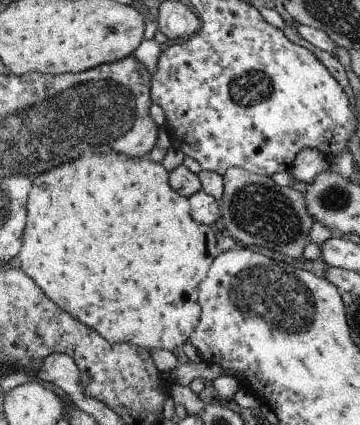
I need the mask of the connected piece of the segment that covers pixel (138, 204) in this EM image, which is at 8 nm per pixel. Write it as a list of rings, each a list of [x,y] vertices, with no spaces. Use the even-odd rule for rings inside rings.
[[[85,151],[80,157],[74,158],[69,162],[60,164],[58,167],[53,167],[51,170],[45,171],[43,174],[37,175],[31,178],[31,188],[28,192],[28,197],[26,200],[26,219],[25,228],[22,232],[21,244],[19,252],[16,257],[19,259],[20,269],[23,274],[32,282],[35,286],[45,295],[46,299],[49,299],[54,305],[57,305],[62,311],[70,314],[77,322],[85,325],[89,330],[95,331],[105,342],[109,344],[119,344],[126,342],[132,344],[133,346],[138,346],[139,348],[144,348],[145,350],[150,349],[165,349],[171,352],[175,347],[181,348],[186,341],[190,339],[191,333],[195,330],[195,327],[199,324],[200,319],[200,308],[196,303],[196,298],[198,295],[199,283],[206,277],[206,272],[208,271],[209,265],[216,259],[218,251],[216,249],[216,239],[213,235],[213,231],[208,226],[204,224],[196,223],[190,217],[190,208],[188,205],[188,199],[179,196],[173,189],[168,185],[168,173],[162,167],[161,163],[153,163],[147,157],[139,158],[129,158],[124,157],[122,154],[115,154],[114,152],[108,154],[97,154]]]

